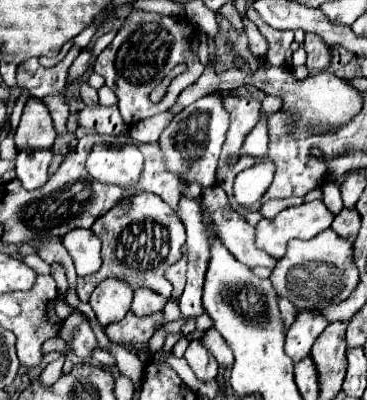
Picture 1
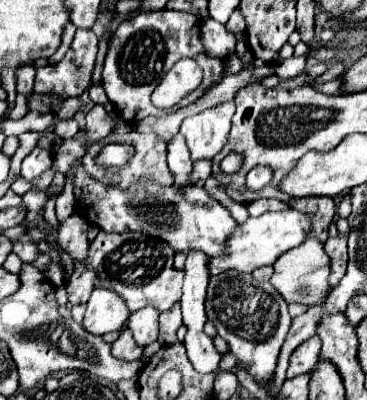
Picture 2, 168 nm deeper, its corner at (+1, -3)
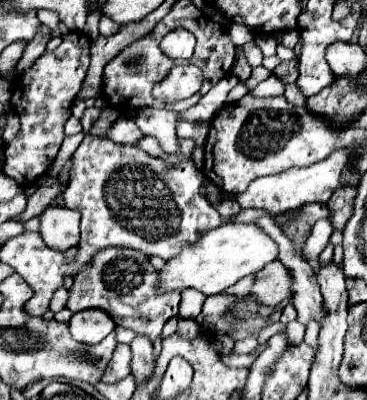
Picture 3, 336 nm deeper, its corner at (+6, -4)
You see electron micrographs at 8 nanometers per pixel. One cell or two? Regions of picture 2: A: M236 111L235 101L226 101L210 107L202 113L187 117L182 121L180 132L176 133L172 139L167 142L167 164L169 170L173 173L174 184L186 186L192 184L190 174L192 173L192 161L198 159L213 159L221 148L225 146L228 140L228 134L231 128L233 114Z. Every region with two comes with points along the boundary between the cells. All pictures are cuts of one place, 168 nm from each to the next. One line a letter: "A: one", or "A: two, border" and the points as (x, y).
A: two, border (180, 131), (186, 146), (192, 160)

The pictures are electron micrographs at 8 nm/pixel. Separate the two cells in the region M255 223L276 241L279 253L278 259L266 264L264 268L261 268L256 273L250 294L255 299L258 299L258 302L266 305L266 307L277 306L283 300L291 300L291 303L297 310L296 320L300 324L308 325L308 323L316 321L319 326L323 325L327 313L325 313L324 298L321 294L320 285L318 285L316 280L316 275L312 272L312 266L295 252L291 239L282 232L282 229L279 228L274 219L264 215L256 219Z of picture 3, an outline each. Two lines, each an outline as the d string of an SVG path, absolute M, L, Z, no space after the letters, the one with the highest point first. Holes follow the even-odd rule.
M264 215L256 219L255 223L276 241L279 249L277 260L292 273L291 303L297 310L296 320L303 325L308 325L312 321L316 321L319 326L323 325L327 313L312 266L295 252L291 239L282 232L274 219Z
M276 259L256 273L250 294L266 307L277 306L283 300L292 299L292 283L292 273Z

